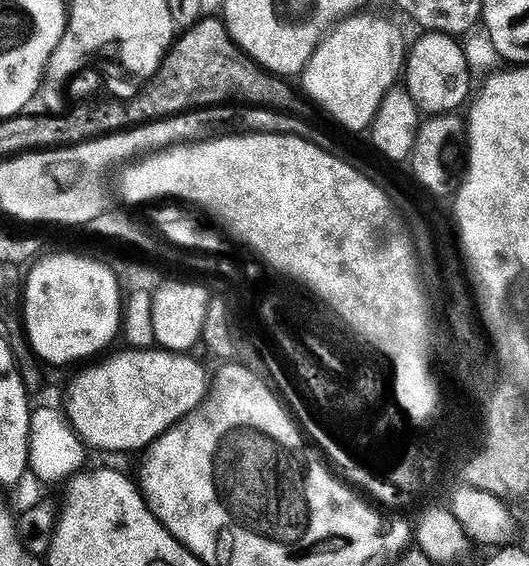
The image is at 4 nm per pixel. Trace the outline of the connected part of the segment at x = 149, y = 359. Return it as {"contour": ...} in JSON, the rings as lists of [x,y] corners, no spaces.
{"contour":[[[145,348],[143,350],[123,350],[117,356],[112,356],[109,360],[101,359],[97,368],[88,368],[72,385],[68,388],[68,410],[66,409],[67,419],[72,428],[80,436],[89,449],[101,448],[104,452],[136,452],[139,448],[147,449],[159,436],[166,434],[181,420],[187,420],[204,402],[208,399],[210,393],[210,372],[203,368],[196,360],[191,360],[191,355],[183,352],[166,352],[156,348]]]}

